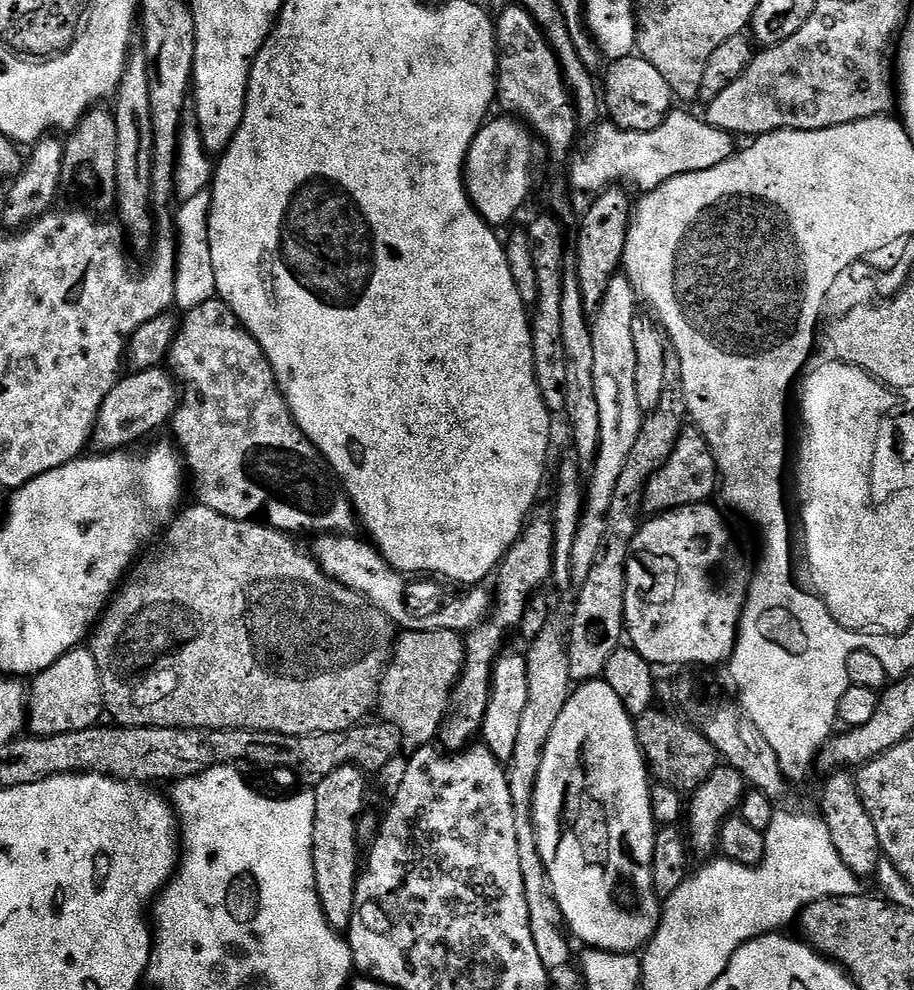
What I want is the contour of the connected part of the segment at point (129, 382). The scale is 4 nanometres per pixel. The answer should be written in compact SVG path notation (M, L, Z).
M157 366L125 375L116 381L114 390L110 390L110 394L106 394L102 402L102 410L98 412L92 431L91 451L96 454L107 454L131 449L136 446L132 444L146 439L163 424L165 427L171 421L179 402L180 392L171 371Z

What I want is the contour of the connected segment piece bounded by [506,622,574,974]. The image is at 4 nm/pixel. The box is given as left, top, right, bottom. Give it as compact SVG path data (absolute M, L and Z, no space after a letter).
M556 622L548 623L546 630L542 630L542 634L538 634L538 638L530 641L527 647L526 679L530 688L527 691L526 711L522 714L522 723L518 729L518 746L514 746L514 754L506 771L508 773L508 785L510 786L510 802L514 802L514 830L518 838L518 863L522 866L522 886L526 886L526 906L530 910L530 934L534 934L534 946L538 946L538 958L542 958L542 966L548 968L549 973L560 974L567 969L564 967L571 960L573 963L574 952L572 956L572 948L568 945L569 937L566 935L564 915L554 898L554 890L550 886L550 878L546 874L542 854L538 854L538 838L532 817L532 799L534 798L534 786L538 782L538 770L542 766L542 754L546 750L546 742L550 738L555 724L558 723L558 714L562 714L562 710L574 688L574 681L570 678L565 625L562 626Z

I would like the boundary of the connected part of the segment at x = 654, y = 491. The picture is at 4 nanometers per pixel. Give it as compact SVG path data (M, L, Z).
M688 426L681 431L664 463L648 477L642 493L642 508L648 514L673 512L675 508L711 501L712 491L715 493L717 488L718 473L715 457L708 449L704 437L695 427Z

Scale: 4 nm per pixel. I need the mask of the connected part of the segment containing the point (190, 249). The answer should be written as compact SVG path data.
M204 189L194 197L183 201L179 206L178 214L174 216L174 232L177 237L175 307L185 312L217 297L217 280L214 278L209 244L212 193L209 189Z

